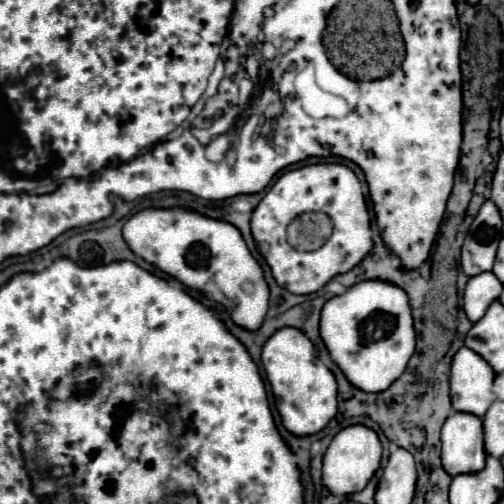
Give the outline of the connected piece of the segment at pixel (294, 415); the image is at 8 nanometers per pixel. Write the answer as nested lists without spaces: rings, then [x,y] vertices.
[[[284,327],[276,331],[262,349],[262,365],[276,395],[276,409],[282,425],[296,437],[322,431],[336,415],[336,379],[318,359],[312,341],[298,329]]]

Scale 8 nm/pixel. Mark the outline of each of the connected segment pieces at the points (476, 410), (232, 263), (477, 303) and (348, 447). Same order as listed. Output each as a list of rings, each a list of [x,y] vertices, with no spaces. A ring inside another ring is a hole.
[[[462,347],[452,359],[450,375],[450,399],[458,413],[472,413],[484,417],[494,401],[492,367],[468,347]]]
[[[146,209],[124,225],[124,239],[138,257],[162,273],[222,303],[238,327],[246,331],[260,329],[268,311],[268,285],[234,225],[184,209]],[[246,283],[250,283],[250,291],[244,289]]]
[[[482,273],[474,279],[468,279],[464,291],[464,313],[466,317],[476,323],[482,319],[486,309],[492,301],[496,301],[502,293],[502,283],[496,279],[494,273]]]
[[[352,425],[342,429],[332,443],[328,445],[322,461],[322,481],[328,487],[332,495],[352,495],[366,487],[366,483],[372,479],[376,469],[380,467],[382,457],[382,445],[378,441],[378,435],[364,427],[364,425]]]

